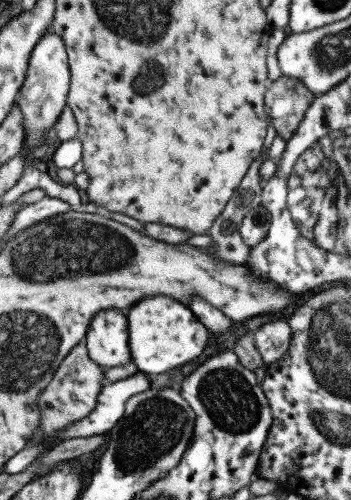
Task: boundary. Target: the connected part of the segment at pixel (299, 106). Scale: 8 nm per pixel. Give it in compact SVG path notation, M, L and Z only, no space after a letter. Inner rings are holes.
M280 75L276 80L268 82L263 94L264 110L270 116L276 134L284 141L292 136L314 97L313 92L297 78Z

